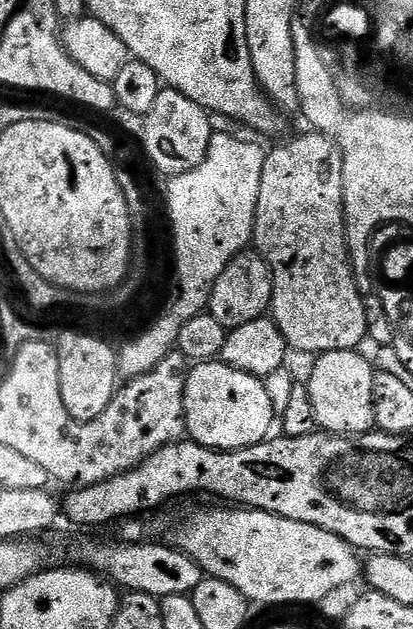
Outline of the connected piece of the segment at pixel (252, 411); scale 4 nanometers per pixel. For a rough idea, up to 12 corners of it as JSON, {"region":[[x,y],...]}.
{"region":[[221,359],[184,387],[189,440],[225,451],[271,436],[263,378]]}

